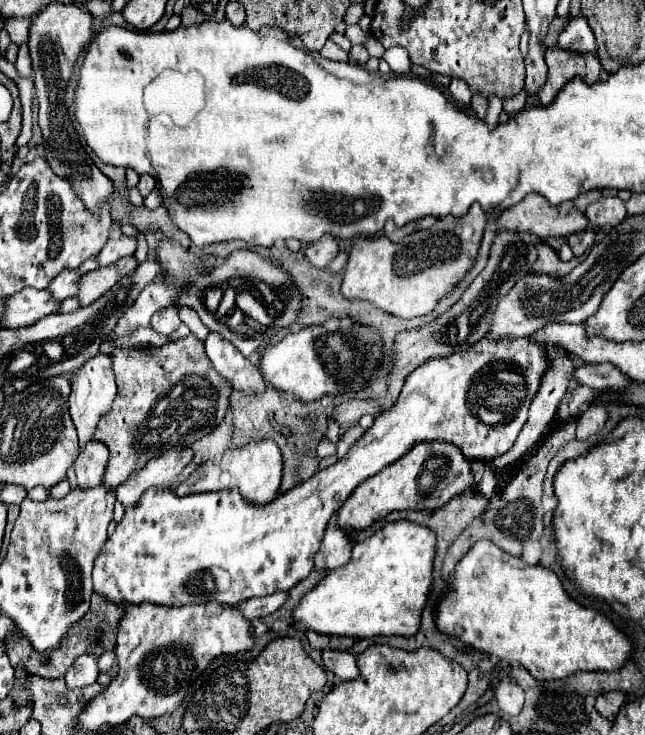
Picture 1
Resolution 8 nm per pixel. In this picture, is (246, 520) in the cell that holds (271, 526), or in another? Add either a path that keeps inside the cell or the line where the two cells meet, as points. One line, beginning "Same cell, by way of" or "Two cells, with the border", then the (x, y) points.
Same cell, by way of (258, 524)

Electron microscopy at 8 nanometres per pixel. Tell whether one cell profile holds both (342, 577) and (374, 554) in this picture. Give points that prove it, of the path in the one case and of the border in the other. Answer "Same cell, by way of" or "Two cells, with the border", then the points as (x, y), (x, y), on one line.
Same cell, by way of (359, 567)

